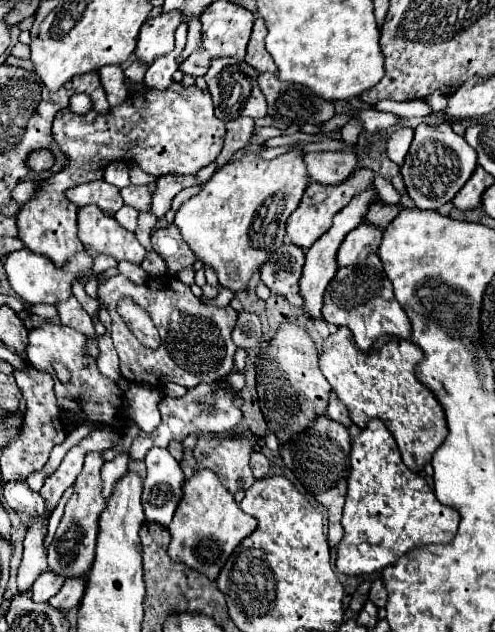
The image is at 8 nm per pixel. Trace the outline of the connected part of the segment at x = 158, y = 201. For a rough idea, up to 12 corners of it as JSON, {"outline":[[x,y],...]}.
{"outline":[[168,174],[156,180],[152,212],[162,218],[172,198],[196,176]]}

